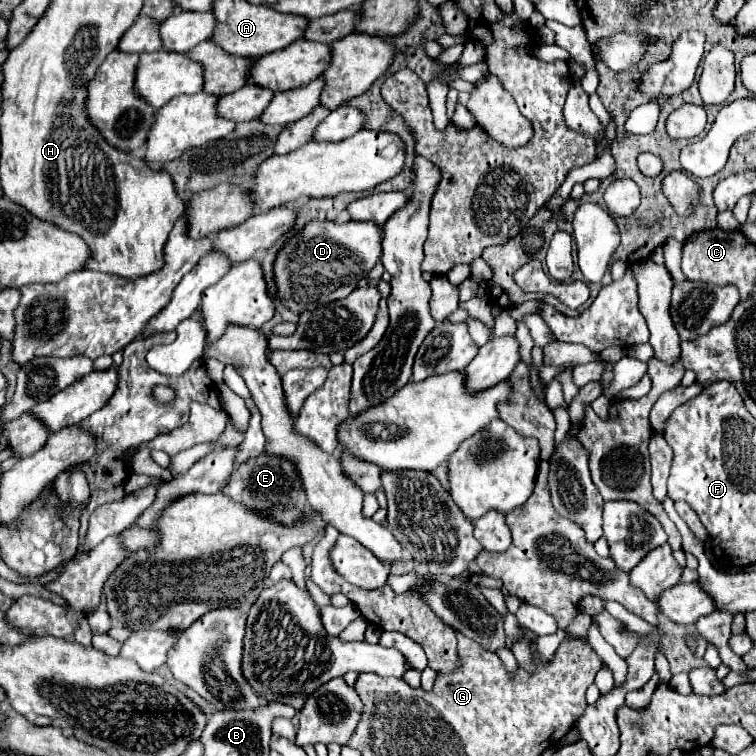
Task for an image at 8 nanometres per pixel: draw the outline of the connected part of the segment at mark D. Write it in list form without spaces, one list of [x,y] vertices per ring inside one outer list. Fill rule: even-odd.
[[[313,220],[305,224],[305,228],[299,234],[287,238],[277,252],[277,258],[273,262],[273,280],[277,286],[277,298],[281,300],[285,308],[289,308],[295,314],[313,312],[319,306],[331,304],[333,300],[339,300],[351,294],[357,288],[359,280],[363,280],[369,274],[369,270],[375,266],[379,256],[381,256],[381,226],[353,222],[353,220],[345,224]]]

